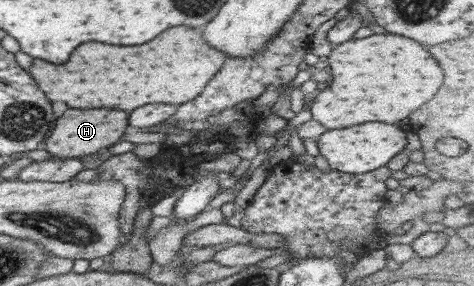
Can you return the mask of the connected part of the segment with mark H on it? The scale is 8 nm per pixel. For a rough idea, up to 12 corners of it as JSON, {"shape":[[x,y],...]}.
{"shape":[[68,108],[41,148],[74,159],[116,144],[126,112]]}

